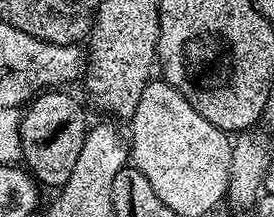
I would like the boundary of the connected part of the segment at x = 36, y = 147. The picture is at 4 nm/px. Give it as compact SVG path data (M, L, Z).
M42 92L24 107L21 116L21 156L30 174L42 187L63 188L79 160L87 133L85 110L69 92Z

